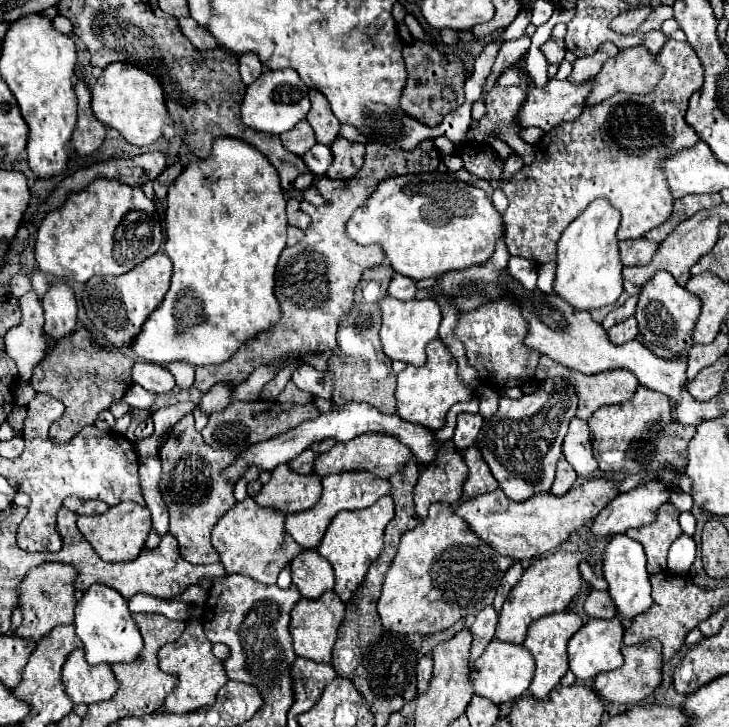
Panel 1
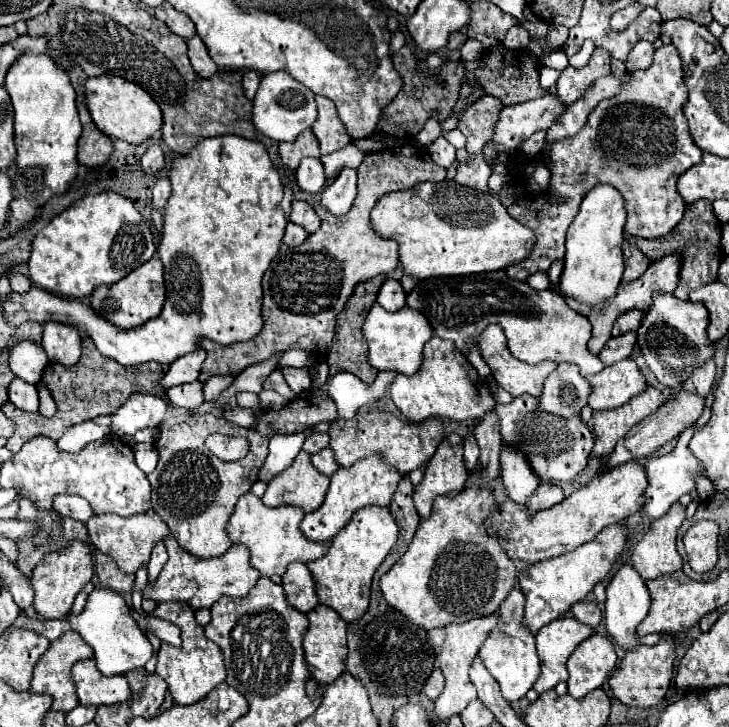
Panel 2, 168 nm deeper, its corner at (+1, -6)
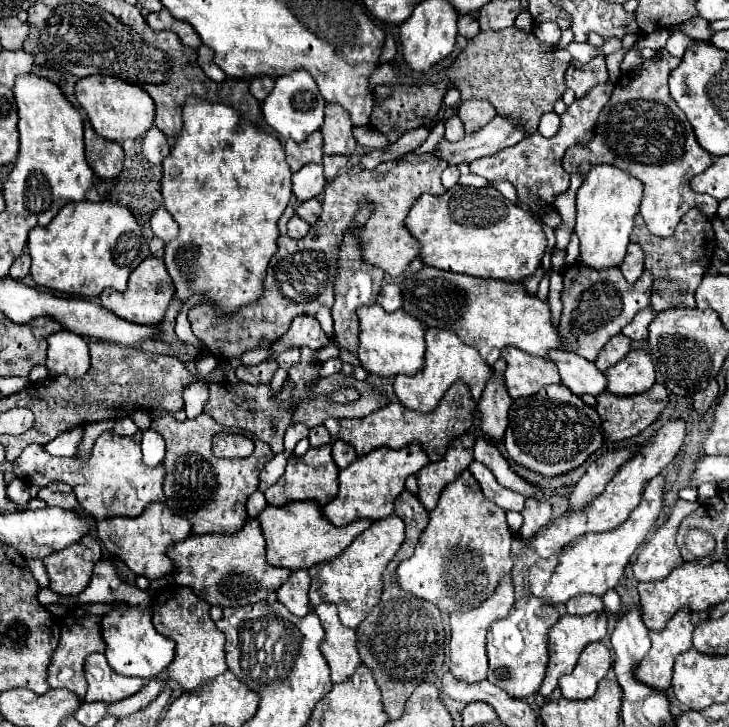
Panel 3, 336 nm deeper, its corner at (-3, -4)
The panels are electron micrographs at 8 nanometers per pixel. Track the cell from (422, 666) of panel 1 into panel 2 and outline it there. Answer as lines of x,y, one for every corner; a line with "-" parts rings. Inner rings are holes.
434,670
434,672
430,674
428,682
426,682
426,696
432,698
432,700
436,700
436,698
440,696
442,688
444,688
444,676
442,676
440,670

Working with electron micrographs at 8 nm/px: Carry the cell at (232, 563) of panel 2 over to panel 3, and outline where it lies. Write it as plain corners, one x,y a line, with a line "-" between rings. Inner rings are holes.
246,520
242,530
230,536
190,536
168,548
168,554
174,554
174,572
168,576
168,580
176,586
190,586
190,590
202,596
210,606
240,608
254,604
264,600
288,578
288,570
266,564
264,548
264,536
256,520

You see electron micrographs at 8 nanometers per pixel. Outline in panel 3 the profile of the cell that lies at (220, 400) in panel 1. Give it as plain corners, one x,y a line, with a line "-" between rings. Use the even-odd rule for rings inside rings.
298,316
294,318
290,330
278,340
272,344
272,354
268,356
268,360
276,360
276,356
280,352
284,352
286,348
312,348
312,350
318,350
318,348
324,348
328,346
330,340
324,336
320,324
316,318
310,318
310,316

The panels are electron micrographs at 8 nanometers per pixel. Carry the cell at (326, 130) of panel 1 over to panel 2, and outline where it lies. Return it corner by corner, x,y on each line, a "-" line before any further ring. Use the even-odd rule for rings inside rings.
316,96
316,102
318,102
318,120
314,122
312,130
320,142
320,152
332,154
332,152
344,148
352,140
342,124
342,120
338,118
336,104
326,96

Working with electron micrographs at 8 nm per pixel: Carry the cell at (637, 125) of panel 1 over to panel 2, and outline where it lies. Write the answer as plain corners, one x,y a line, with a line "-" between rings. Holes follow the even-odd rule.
668,44
654,52
648,70
626,74
622,90
614,98
602,100
576,136
552,144
548,150
552,180
546,194
560,194
566,202
556,206
542,200
540,194
508,206
508,212
536,234
536,246
522,264
510,266
506,274
526,282
530,274
548,272
550,264
564,256
566,230
578,214
582,196
594,184
612,184
622,192
628,210
626,230
632,236
662,238
670,234
688,206
678,194
676,182
688,168
702,162
702,150
694,144
682,112
686,100
682,62
678,50

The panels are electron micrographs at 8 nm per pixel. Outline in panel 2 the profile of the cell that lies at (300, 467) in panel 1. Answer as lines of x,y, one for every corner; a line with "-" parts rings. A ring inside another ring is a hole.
324,448
324,450
320,450
318,454
314,454
314,456
312,456
312,464
318,466
318,470
320,470
322,474
326,474
326,476
332,476
332,474
340,468
338,462
334,460
334,452
332,452
330,448

